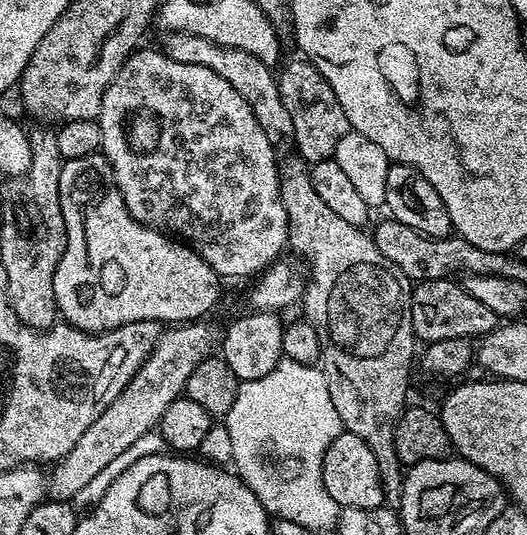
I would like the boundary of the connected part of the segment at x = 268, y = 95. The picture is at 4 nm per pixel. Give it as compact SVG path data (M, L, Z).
M176 31L170 32L168 35L170 37L166 39L165 45L163 45L163 52L170 59L188 65L207 67L212 73L218 73L220 77L227 79L227 83L231 83L231 87L235 87L235 91L239 91L239 95L243 95L243 99L249 101L253 107L254 117L266 133L274 138L288 138L292 134L291 117L283 105L283 99L280 98L280 92L277 89L277 77L270 66L263 64L255 55L251 55L245 50L224 49L217 46L215 42L209 42L208 39L201 38L199 35Z

